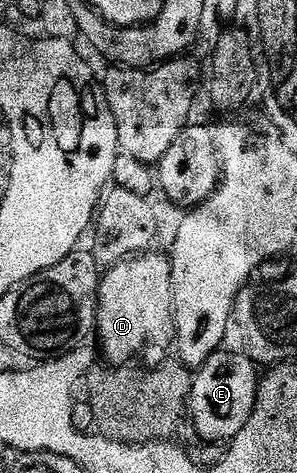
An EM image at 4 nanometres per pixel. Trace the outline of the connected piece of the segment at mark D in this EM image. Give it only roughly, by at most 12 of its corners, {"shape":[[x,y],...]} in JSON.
{"shape":[[139,254],[98,284],[103,359],[174,328],[170,259]]}

